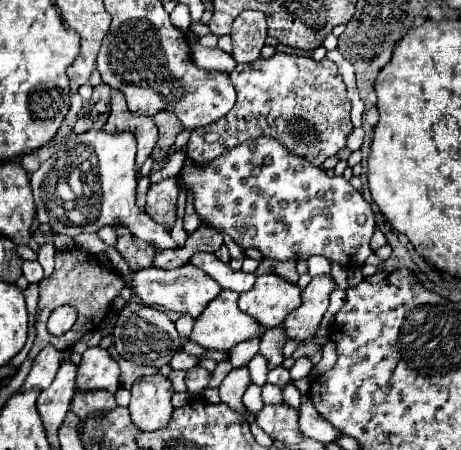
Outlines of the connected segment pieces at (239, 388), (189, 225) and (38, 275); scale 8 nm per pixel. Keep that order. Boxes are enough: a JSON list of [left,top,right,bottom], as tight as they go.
[[218,367,250,413],[184,191,201,235],[24,261,44,283]]

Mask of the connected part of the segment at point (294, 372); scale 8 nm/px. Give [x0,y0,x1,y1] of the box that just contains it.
[290,357,312,379]

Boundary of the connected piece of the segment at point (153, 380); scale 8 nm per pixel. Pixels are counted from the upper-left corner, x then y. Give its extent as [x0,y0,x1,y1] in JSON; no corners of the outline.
[130,375,172,431]

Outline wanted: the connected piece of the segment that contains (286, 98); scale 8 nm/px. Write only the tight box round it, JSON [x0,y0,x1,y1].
[186,53,354,165]

